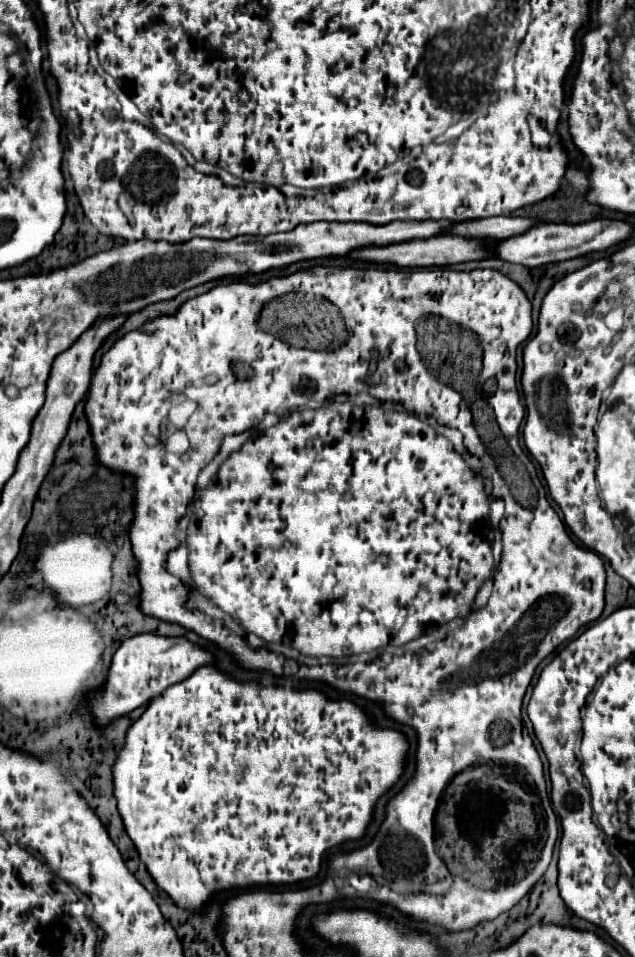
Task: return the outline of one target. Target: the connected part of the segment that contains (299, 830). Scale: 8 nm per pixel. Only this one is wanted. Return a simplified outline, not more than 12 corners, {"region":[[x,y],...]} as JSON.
{"region":[[214,667],[112,769],[194,911],[360,839],[408,743]]}

